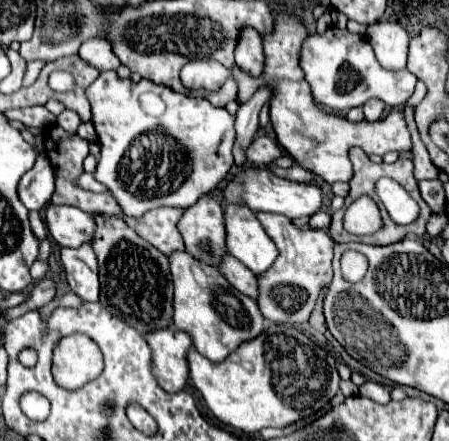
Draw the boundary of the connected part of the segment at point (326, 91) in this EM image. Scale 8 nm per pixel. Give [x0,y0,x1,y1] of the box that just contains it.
[299,25,417,113]

